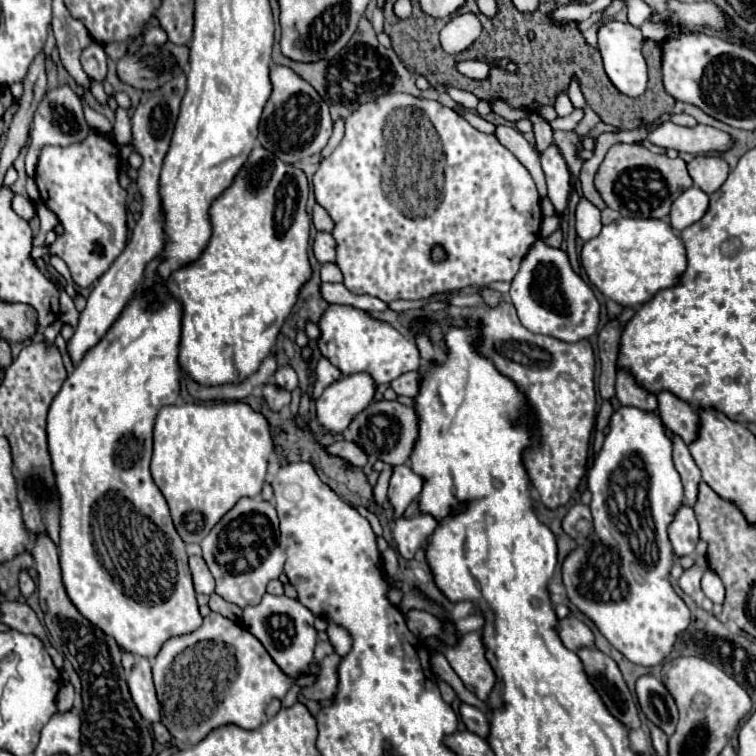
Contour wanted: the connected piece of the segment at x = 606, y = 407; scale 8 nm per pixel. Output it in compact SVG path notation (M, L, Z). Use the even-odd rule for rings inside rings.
M603 401L596 418L595 428L597 431L603 431L608 426L613 411L610 401Z

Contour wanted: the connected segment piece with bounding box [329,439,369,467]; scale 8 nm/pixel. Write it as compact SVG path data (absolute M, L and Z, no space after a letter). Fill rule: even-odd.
M345 439L333 443L333 445L329 447L329 453L347 459L347 461L349 461L351 465L355 465L355 467L363 467L363 465L367 463L367 459L369 459L367 453L365 453L357 443L353 443L353 441L345 441Z

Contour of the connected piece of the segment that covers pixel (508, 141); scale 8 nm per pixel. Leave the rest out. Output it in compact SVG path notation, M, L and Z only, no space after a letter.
M497 125L497 139L527 167L527 171L531 173L535 185L537 185L537 191L541 197L547 195L547 183L545 183L545 173L541 169L541 163L539 163L539 153L525 141L525 137L507 127L507 125Z

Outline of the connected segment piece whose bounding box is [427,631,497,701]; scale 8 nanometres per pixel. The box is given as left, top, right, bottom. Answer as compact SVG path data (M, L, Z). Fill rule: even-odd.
M481 631L465 633L457 647L439 645L437 639L427 639L427 645L437 647L447 657L447 661L451 663L451 667L469 691L473 691L483 701L489 699L489 693L493 691L497 677L485 657L485 641Z

